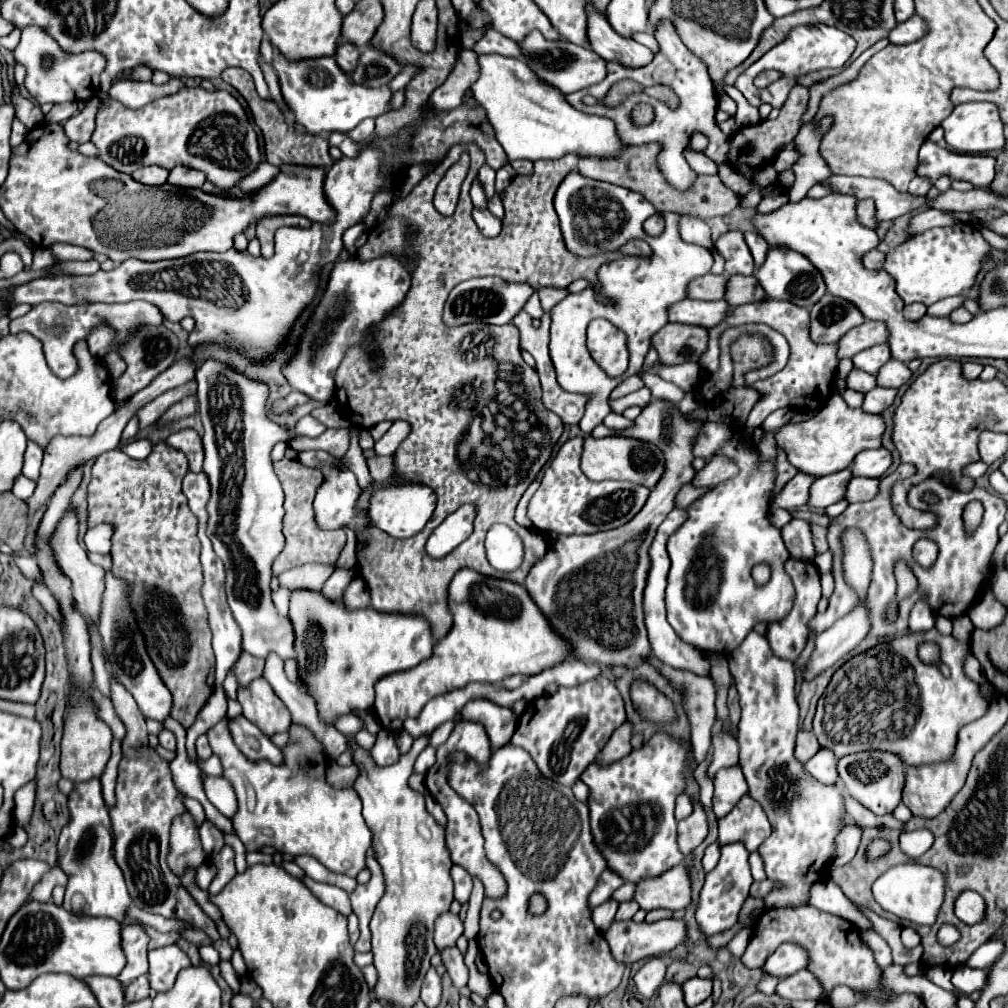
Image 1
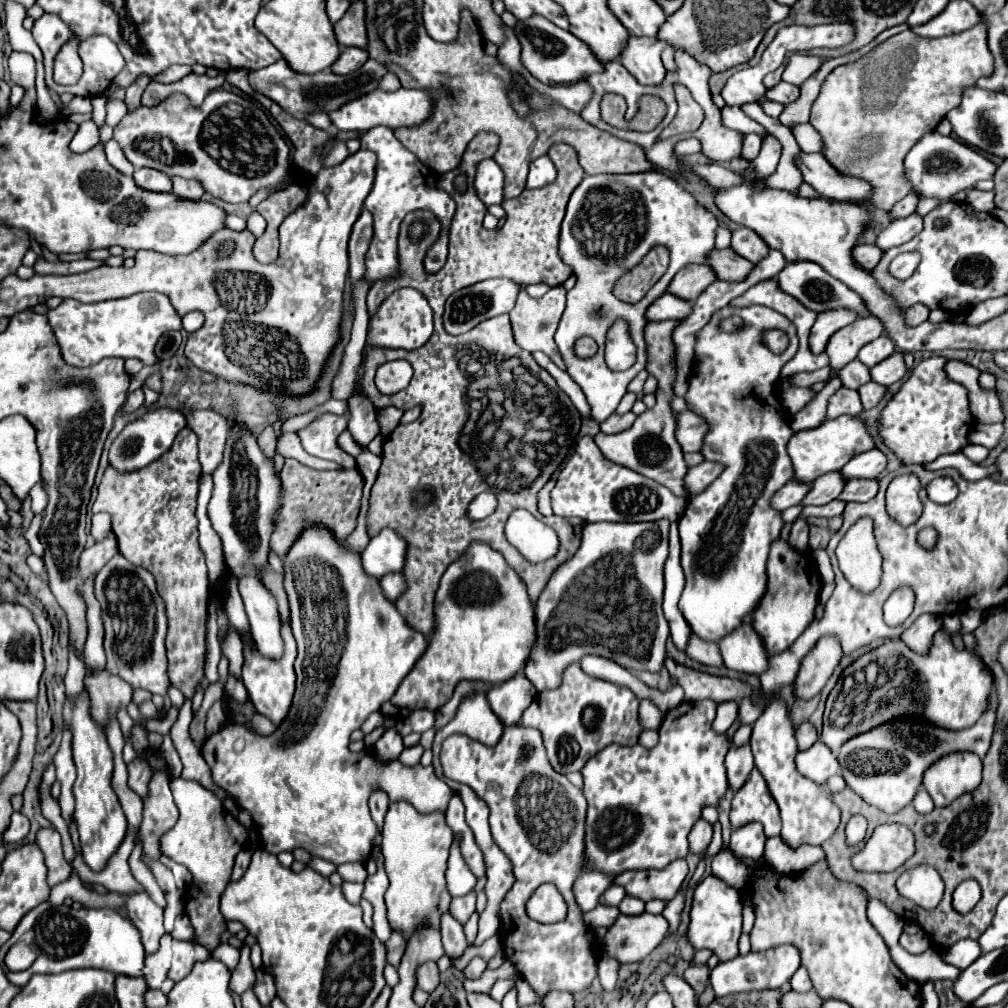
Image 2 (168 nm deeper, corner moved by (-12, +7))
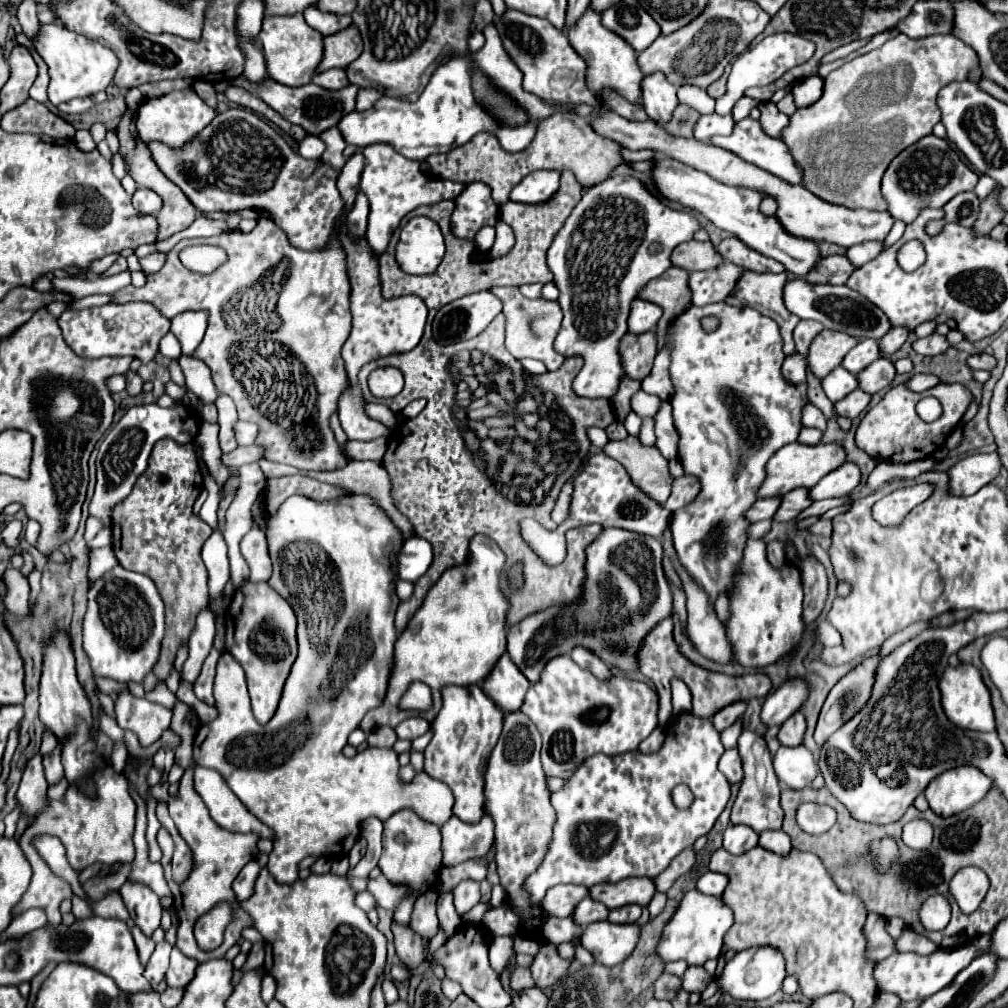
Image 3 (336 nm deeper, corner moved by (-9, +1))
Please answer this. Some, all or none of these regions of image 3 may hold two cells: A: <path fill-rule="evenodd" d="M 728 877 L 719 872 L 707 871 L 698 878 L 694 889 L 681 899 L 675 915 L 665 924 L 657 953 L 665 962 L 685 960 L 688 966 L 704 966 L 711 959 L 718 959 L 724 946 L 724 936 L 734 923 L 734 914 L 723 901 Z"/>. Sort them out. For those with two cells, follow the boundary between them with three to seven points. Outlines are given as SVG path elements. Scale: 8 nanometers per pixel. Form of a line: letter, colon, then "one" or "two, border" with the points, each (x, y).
A: two, border (694, 889), (708, 893), (721, 896)

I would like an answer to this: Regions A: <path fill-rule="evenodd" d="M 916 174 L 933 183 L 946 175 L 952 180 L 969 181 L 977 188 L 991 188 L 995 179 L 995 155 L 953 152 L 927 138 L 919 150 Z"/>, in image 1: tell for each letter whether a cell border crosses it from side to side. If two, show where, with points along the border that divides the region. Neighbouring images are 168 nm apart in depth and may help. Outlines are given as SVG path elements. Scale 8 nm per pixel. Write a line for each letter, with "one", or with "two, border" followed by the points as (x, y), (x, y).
A: one

